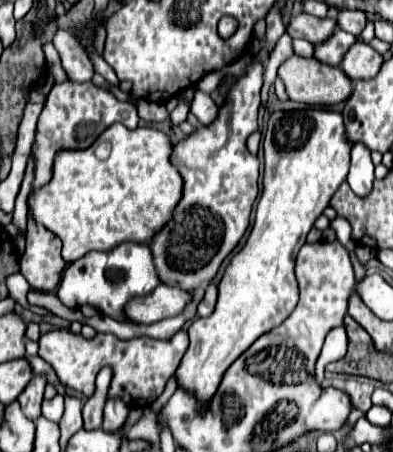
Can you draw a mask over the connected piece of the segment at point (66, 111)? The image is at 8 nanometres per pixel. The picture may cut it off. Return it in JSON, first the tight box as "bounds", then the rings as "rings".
{"bounds":[34,80,136,188],"rings":[[[66,80],[56,84],[48,94],[46,106],[38,120],[38,134],[34,142],[34,160],[36,160],[36,180],[34,188],[40,188],[50,182],[52,176],[52,160],[62,148],[88,148],[108,126],[114,122],[126,124],[128,128],[136,128],[136,106],[132,102],[120,102],[108,88],[94,86],[92,82],[72,82]]]}

